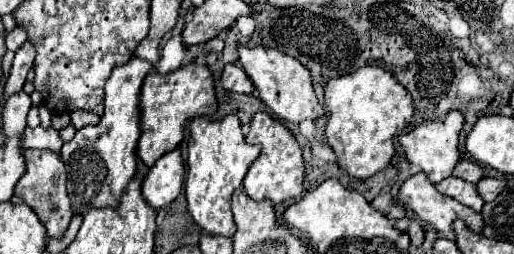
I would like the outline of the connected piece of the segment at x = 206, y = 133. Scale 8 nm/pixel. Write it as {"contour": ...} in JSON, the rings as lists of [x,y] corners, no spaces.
{"contour":[[[235,114],[225,116],[223,120],[195,118],[189,124],[189,158],[187,158],[187,178],[185,178],[185,196],[193,220],[209,234],[233,236],[235,222],[231,216],[231,194],[241,186],[243,176],[247,174],[251,162],[259,154],[259,146],[247,146],[241,132],[241,124]]]}

